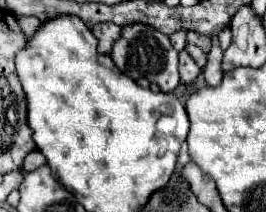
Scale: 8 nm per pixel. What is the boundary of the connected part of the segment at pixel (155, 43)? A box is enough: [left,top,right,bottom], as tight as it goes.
[112,24,180,92]

